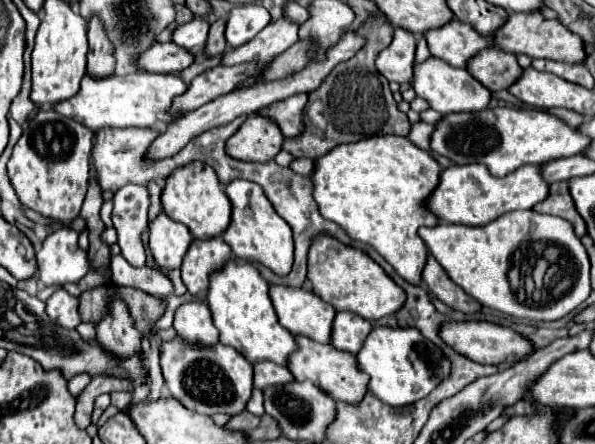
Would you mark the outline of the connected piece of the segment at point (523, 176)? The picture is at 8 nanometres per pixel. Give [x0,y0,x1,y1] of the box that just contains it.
[428,164,550,226]

